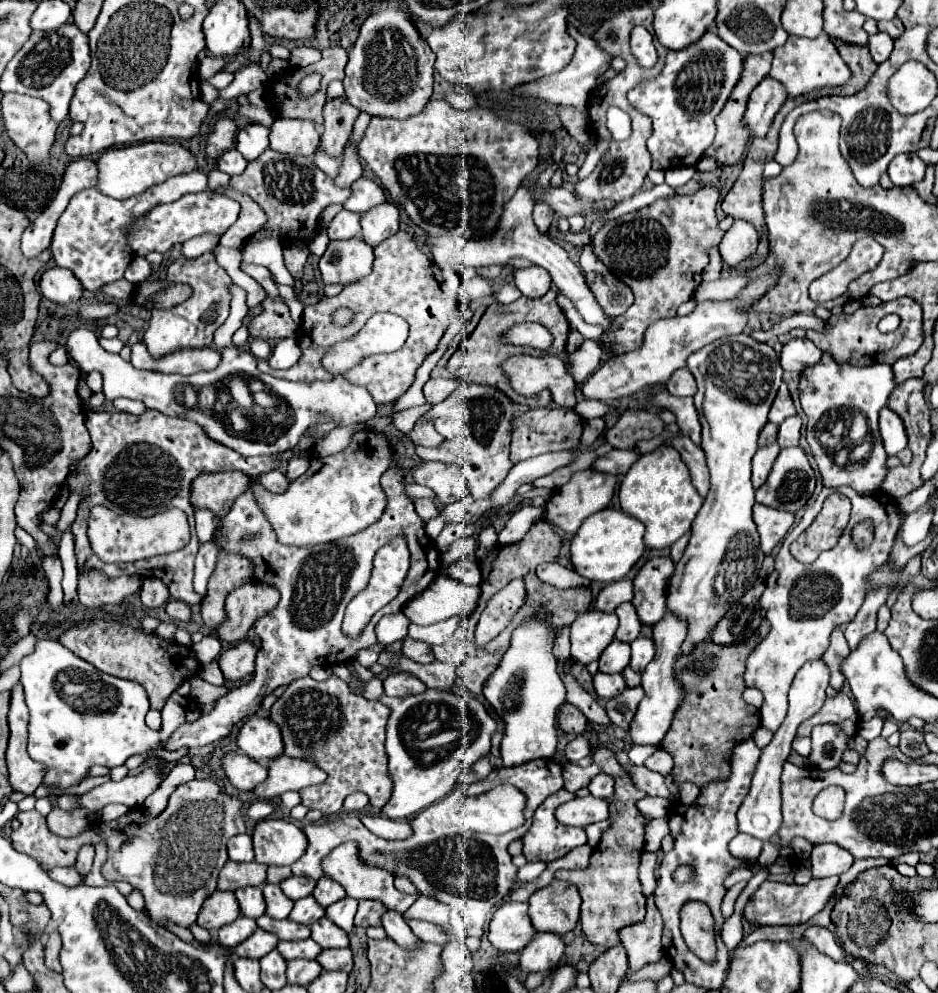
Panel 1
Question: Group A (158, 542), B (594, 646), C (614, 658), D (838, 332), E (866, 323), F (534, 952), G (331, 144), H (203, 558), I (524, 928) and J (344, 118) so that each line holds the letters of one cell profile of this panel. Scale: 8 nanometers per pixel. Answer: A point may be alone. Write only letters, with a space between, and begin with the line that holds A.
A
B
C
D E
F
G J
H
I

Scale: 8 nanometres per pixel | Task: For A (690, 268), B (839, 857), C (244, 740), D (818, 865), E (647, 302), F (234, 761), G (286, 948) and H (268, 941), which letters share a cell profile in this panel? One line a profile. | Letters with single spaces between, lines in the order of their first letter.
A E
B D
C
F
G
H

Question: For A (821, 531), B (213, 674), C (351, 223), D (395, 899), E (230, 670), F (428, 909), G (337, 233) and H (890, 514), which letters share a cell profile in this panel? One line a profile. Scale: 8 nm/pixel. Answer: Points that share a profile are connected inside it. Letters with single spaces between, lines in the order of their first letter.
A
B
C G
D
E
F
H

